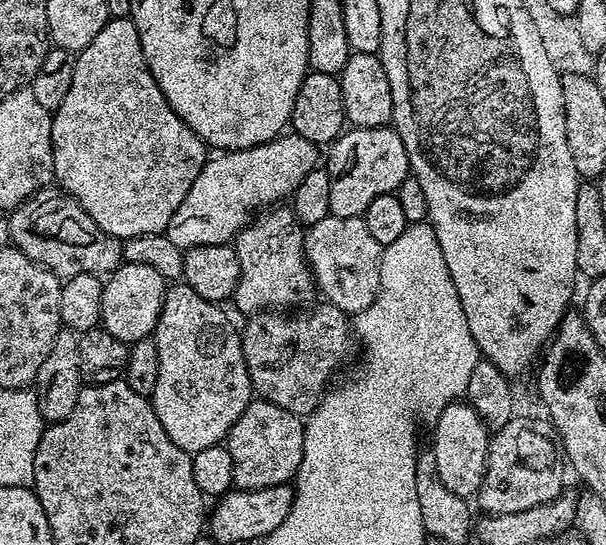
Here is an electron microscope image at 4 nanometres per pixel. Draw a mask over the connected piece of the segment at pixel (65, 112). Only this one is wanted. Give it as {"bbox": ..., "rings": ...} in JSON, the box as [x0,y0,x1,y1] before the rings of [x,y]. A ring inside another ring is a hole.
{"bbox":[52,17,210,239],"rings":[[[128,17],[111,18],[106,23],[106,27],[102,27],[102,31],[98,31],[98,35],[94,35],[90,44],[82,52],[76,54],[74,79],[70,83],[70,91],[66,91],[66,99],[62,99],[60,106],[52,113],[52,154],[54,155],[52,175],[58,185],[60,181],[59,188],[84,208],[86,215],[90,215],[90,219],[94,219],[94,223],[98,223],[98,227],[103,233],[107,233],[109,237],[121,239],[164,233],[170,219],[174,219],[174,211],[178,211],[182,199],[186,199],[186,191],[190,191],[190,187],[194,187],[194,179],[198,179],[205,161],[210,156],[201,137],[194,135],[194,131],[190,131],[188,124],[178,116],[174,107],[170,107],[170,103],[162,95],[162,91],[146,63],[146,55],[142,55],[138,27],[134,27],[134,23]]]}

